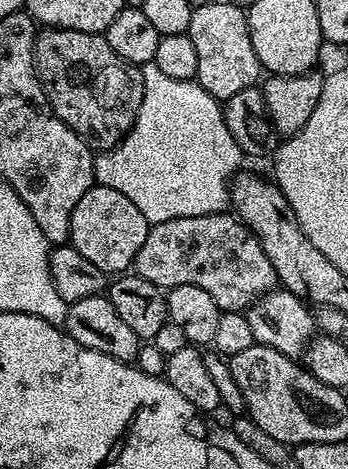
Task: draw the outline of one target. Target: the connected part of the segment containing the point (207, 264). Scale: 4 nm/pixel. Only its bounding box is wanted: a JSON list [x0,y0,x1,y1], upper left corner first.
[134,211,278,312]

